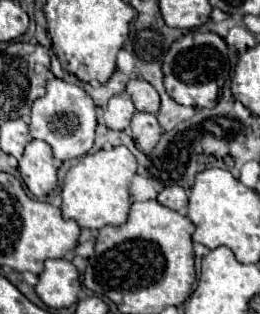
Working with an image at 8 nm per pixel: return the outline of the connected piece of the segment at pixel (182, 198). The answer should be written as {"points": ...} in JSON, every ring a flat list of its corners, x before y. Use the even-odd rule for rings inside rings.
{"points":[[178,185,174,187,166,187,160,195,158,195,158,201,174,211,182,211,186,205,188,205,188,197,186,197,186,191]]}

